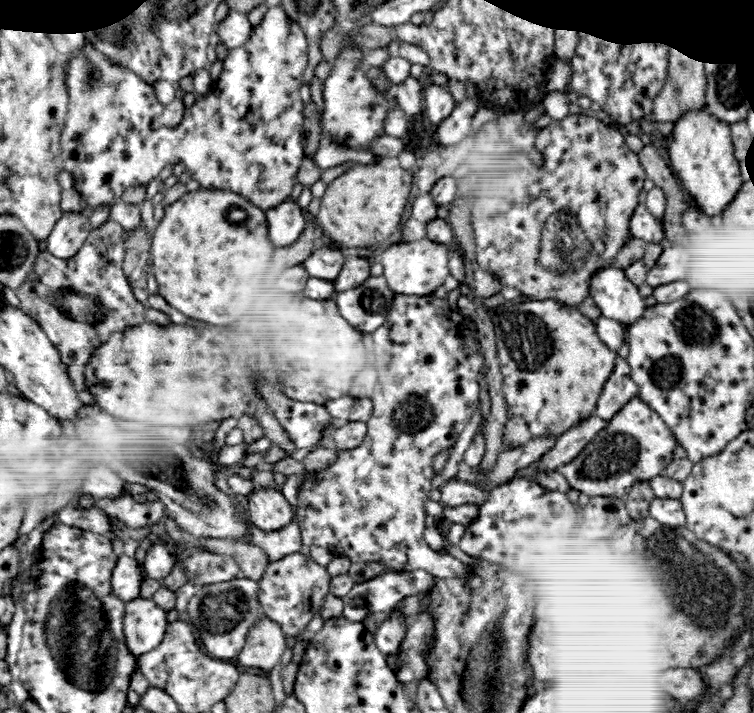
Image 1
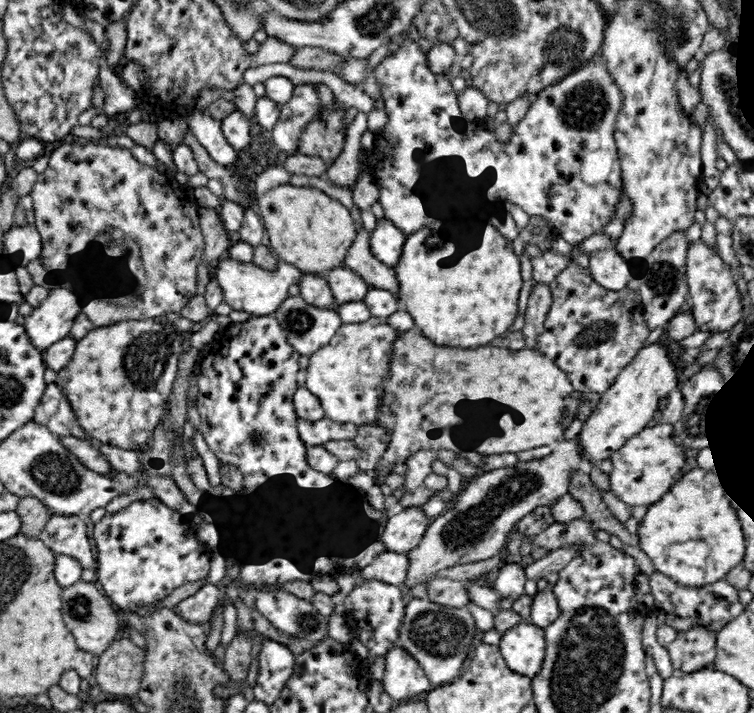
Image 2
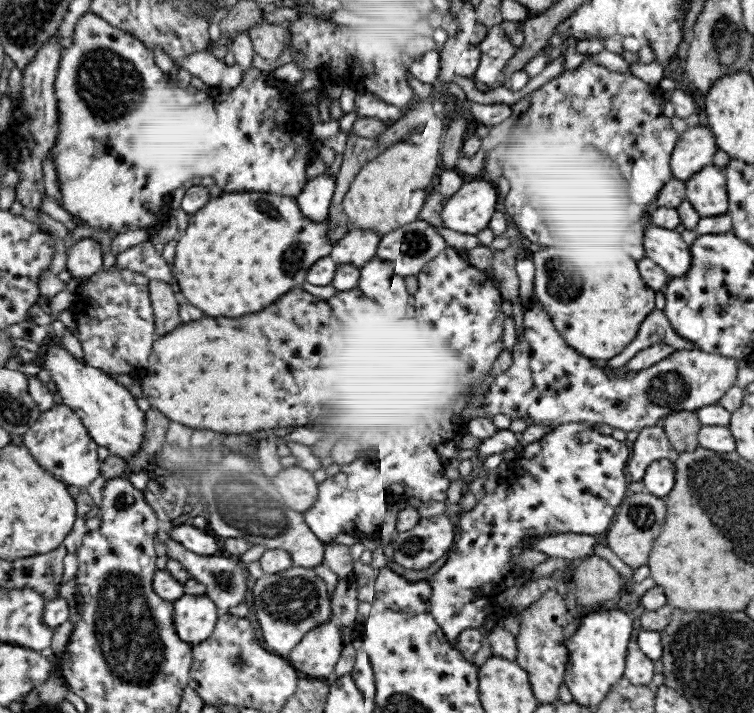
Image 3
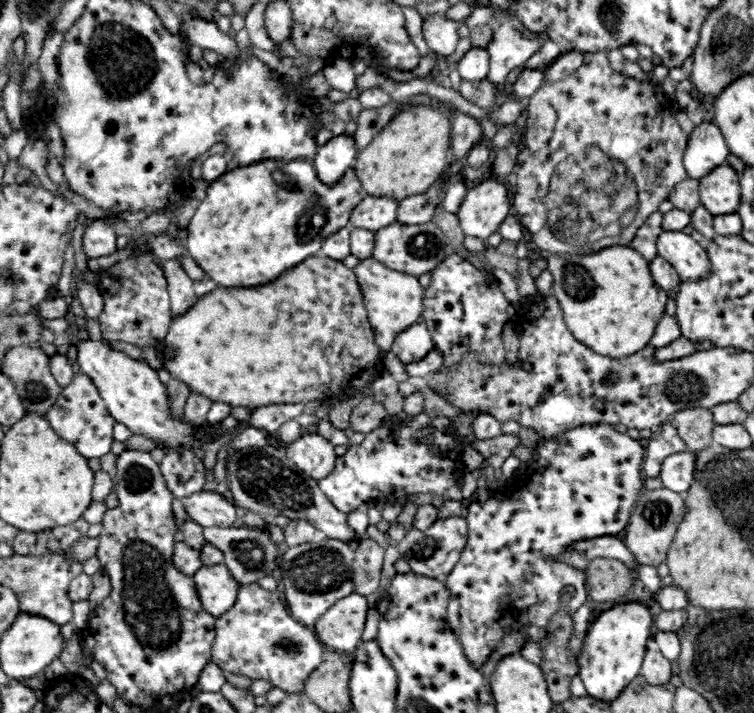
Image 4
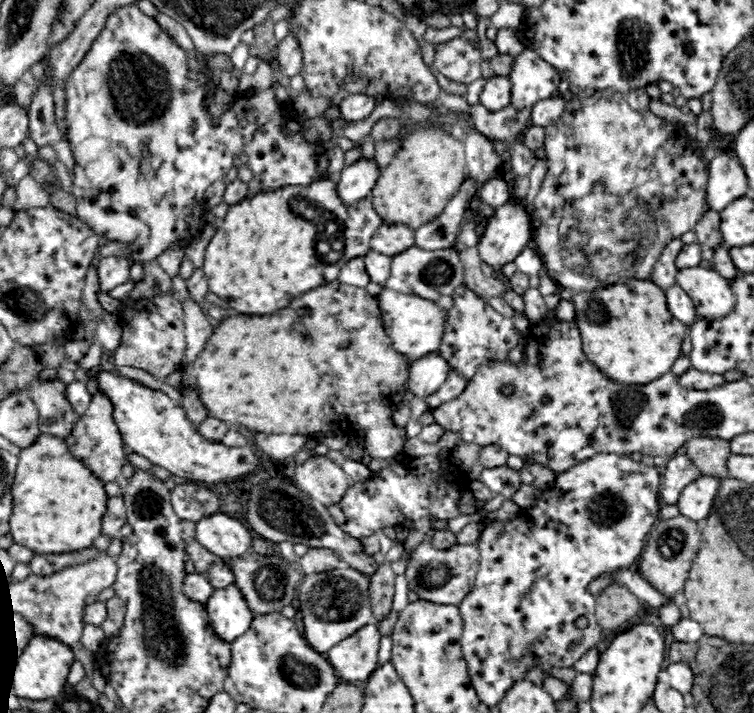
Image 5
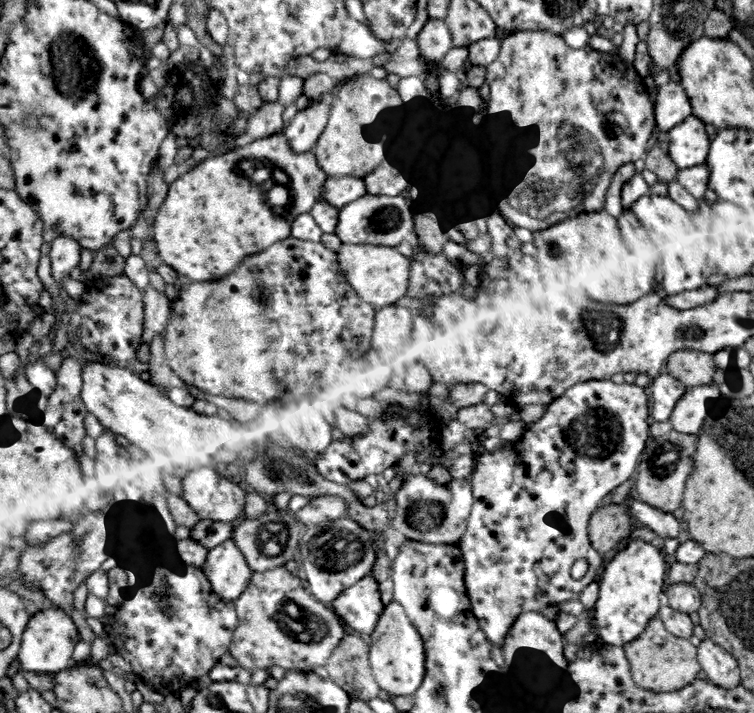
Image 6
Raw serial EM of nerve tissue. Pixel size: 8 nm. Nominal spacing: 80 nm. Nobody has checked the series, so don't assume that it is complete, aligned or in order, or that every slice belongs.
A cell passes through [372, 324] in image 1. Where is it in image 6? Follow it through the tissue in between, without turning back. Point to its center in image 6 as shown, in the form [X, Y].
[376, 220]

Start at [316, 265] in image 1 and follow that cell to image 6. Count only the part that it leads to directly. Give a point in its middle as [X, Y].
[339, 191]

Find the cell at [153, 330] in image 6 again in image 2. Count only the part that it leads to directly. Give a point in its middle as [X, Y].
[538, 303]

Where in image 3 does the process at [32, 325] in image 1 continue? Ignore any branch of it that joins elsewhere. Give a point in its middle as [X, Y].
[108, 411]

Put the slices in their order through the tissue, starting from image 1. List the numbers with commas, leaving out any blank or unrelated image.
1, 2, 3, 4, 5, 6

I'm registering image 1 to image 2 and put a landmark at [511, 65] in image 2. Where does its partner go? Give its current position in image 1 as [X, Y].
[166, 39]

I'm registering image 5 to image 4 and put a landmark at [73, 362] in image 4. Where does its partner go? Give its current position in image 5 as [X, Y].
[89, 388]

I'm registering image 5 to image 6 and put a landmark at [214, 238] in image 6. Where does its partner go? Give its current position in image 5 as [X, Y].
[262, 273]

